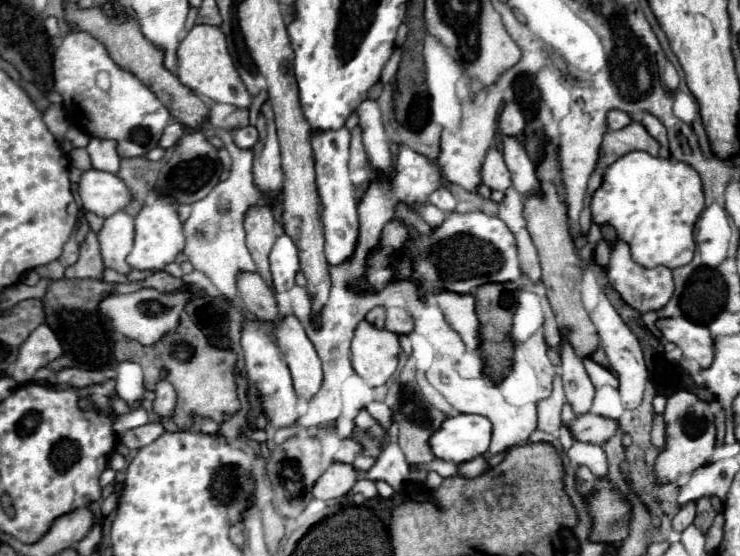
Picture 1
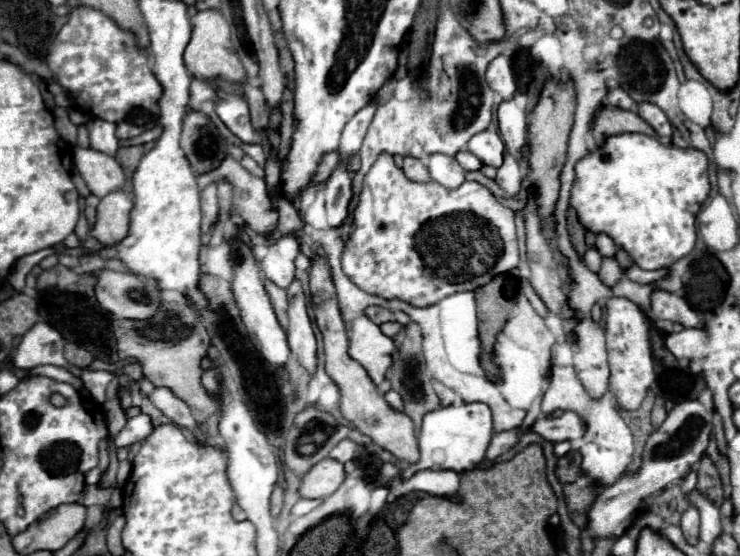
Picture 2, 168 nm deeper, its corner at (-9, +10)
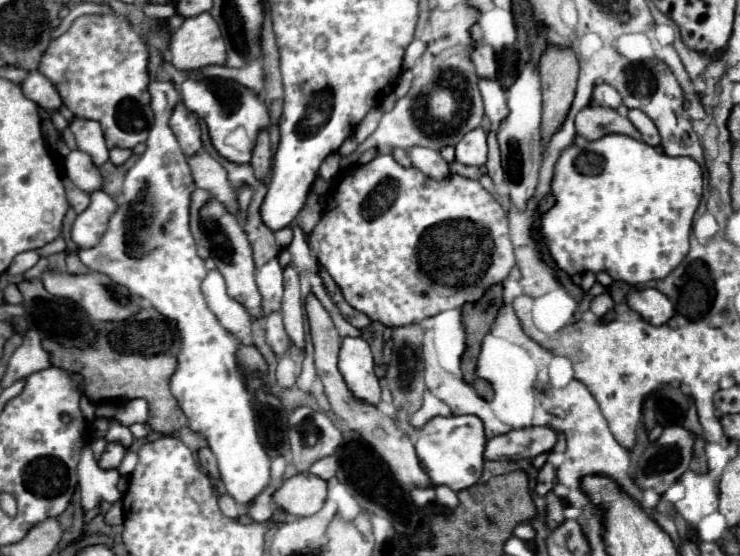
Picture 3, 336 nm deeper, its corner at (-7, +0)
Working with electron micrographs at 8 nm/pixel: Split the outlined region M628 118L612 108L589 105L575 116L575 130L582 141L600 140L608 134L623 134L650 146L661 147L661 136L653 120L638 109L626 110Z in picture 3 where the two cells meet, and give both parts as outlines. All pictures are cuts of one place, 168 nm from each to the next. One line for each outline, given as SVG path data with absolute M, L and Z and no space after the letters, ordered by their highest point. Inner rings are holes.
M589 105L575 116L575 130L582 141L600 140L608 134L623 134L638 141L643 141L640 131L629 118L624 118L612 108Z
M629 109L626 110L626 112L628 114L628 118L632 121L632 124L634 124L635 128L640 131L643 142L650 146L660 148L661 136L653 120L650 119L647 114L644 114L644 112L638 109Z

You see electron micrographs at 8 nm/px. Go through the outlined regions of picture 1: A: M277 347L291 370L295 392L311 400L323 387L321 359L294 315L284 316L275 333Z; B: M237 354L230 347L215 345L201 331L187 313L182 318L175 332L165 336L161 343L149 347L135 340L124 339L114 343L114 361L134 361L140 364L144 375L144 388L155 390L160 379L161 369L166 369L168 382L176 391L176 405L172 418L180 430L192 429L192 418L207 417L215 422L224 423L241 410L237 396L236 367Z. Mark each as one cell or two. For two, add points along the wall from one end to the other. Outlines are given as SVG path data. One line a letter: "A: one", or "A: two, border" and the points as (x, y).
A: one
B: one

